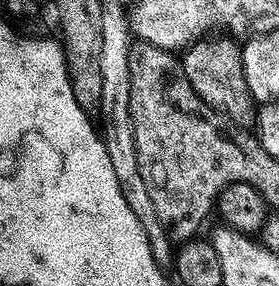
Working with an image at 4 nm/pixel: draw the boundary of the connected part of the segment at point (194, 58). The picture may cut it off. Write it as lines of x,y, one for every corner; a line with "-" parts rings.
221,35
195,39
181,53
180,63
192,90
200,94
205,104
221,110
235,124
246,126
255,119
256,101
250,97
248,82
244,82
242,50
237,39

